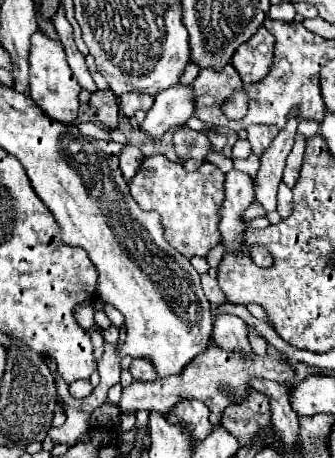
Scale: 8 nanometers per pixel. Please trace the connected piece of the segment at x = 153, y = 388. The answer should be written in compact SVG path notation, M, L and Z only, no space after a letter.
M210 347L206 353L194 357L190 365L182 371L180 377L164 377L154 381L132 381L132 385L124 387L122 399L118 403L120 411L160 411L168 413L180 399L198 399L210 409L210 423L218 423L222 411L228 403L240 401L248 387L250 377L266 377L272 381L290 381L294 377L294 369L288 363L282 363L276 355L266 357L242 357L236 353L226 353L220 347Z

